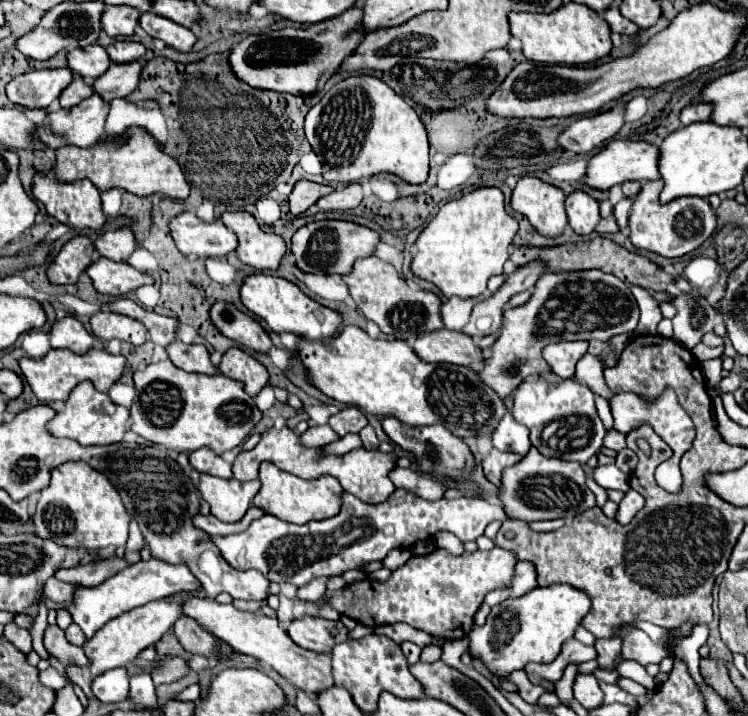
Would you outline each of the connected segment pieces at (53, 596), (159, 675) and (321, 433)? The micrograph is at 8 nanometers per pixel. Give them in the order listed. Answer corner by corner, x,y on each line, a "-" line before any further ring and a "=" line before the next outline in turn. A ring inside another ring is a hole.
50,578
44,586
44,594
50,600
56,600
60,604
64,604
64,600
72,600
72,592
76,592
76,588
82,588
80,584
64,584
62,580
=
170,658
162,664
160,670
152,672
152,680
154,680
156,686
160,686
160,684
166,684
166,682
174,682
174,680
186,676
188,672
190,672
190,668
186,666
186,662
182,658
=
314,426
314,428
308,428
304,434
300,434
300,442
308,448
320,448
324,444
330,444
338,438
338,434
330,428
330,426

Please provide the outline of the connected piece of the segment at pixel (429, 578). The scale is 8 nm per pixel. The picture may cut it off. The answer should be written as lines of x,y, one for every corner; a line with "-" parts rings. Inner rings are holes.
494,546
488,552
476,550
460,556
454,556
444,548
436,548
426,556
412,556
406,564
394,570
386,582
362,580
340,592
326,592
324,596
332,600
332,606
340,614
346,614
366,626
406,622
432,636
460,640
472,630
474,614
484,602
484,596
512,584
516,564
516,556
500,546

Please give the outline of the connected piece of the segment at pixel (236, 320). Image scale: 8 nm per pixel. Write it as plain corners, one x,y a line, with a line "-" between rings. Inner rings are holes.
216,302
210,310
212,322
216,324
216,328
232,338
234,342
254,350
254,352
262,352
268,354
268,350
272,348
272,340
268,336
268,332
250,316
246,316
244,312
240,312
238,308
234,308
234,304
230,302

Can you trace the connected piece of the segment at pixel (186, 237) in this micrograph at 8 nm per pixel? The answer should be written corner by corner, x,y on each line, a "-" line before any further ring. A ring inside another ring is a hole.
182,212
180,216
176,216
170,222
170,230
172,230
172,238
178,246
178,250
188,256
188,258
222,258
230,252
236,250
238,238
232,230
228,230
220,220
208,224
208,222
200,222
192,212

